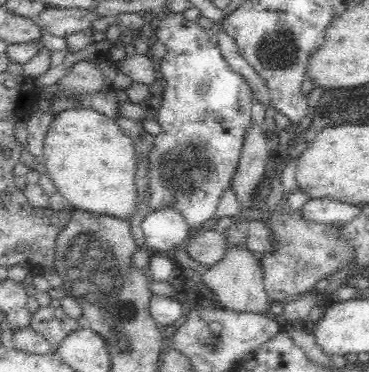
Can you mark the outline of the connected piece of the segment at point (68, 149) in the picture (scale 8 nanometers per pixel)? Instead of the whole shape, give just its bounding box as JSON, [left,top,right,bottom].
[42,107,139,222]

